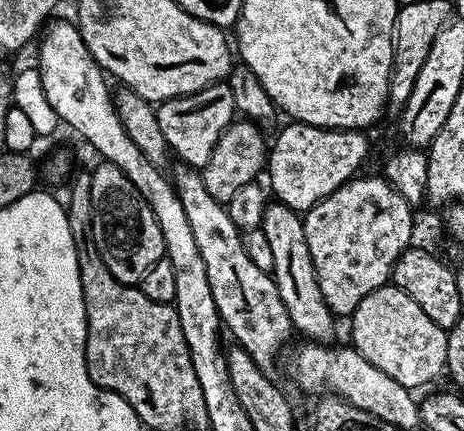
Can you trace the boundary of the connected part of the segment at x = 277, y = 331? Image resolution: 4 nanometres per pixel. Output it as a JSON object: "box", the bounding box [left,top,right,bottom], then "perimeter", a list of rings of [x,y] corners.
{"box":[173,163,293,371],"perimeter":[[[182,163],[176,164],[173,184],[175,193],[181,199],[181,207],[185,207],[185,215],[189,219],[189,227],[193,227],[193,239],[197,239],[197,247],[201,250],[201,259],[205,259],[205,272],[209,275],[209,287],[213,287],[213,299],[217,303],[219,320],[236,337],[238,344],[253,359],[258,369],[271,371],[283,344],[293,337],[293,326],[289,315],[285,311],[285,303],[281,303],[281,295],[275,286],[275,279],[271,273],[261,271],[243,246],[243,233],[229,219],[227,207],[224,202],[213,199],[209,191],[205,191],[202,172],[198,168]]]}

